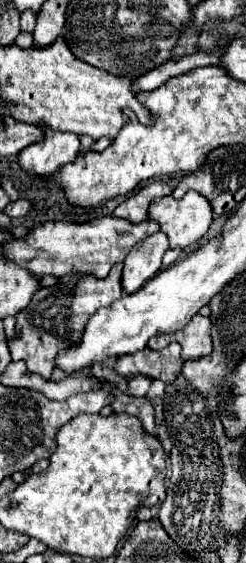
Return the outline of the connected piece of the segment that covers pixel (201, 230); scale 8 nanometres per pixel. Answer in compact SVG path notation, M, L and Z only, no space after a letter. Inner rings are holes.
M187 191L183 199L173 199L171 195L167 195L151 201L149 219L159 223L161 233L167 235L173 249L187 249L197 245L205 237L213 221L213 211L205 197Z

